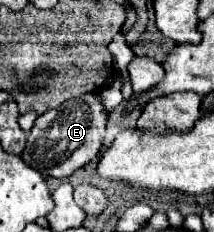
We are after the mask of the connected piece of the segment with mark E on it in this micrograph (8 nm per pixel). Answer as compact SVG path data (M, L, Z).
M95 94L67 100L63 106L59 106L59 110L49 110L37 118L33 130L27 136L27 146L21 152L21 160L43 176L71 176L77 168L83 168L87 162L91 162L101 150L105 124L107 112Z

